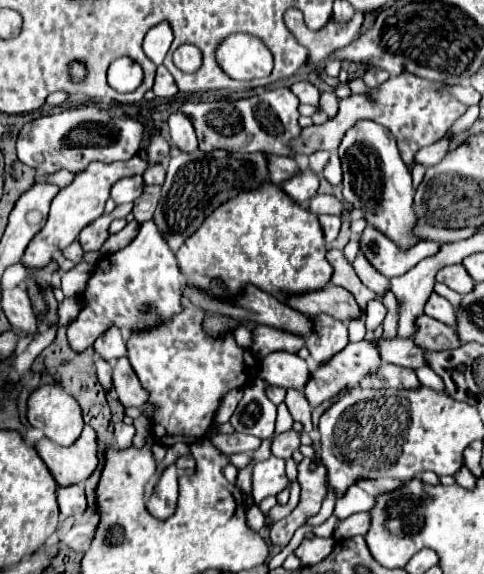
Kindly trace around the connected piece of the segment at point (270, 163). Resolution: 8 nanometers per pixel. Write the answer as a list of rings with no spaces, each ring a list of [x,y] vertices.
[[[265,154],[265,156],[267,156],[267,168],[269,168],[271,182],[281,184],[289,180],[291,176],[295,176],[295,172],[299,170],[293,158],[281,158],[281,156],[271,156],[271,154]]]

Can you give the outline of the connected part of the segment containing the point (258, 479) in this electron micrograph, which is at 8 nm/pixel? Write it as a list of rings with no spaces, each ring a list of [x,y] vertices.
[[[271,456],[255,464],[252,474],[252,497],[255,498],[255,504],[271,494],[279,494],[283,488],[287,488],[287,484],[289,480],[285,476],[285,460]]]

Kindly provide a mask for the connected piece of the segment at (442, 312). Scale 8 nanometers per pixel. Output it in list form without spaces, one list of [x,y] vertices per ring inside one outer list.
[[[433,294],[425,304],[425,314],[447,326],[455,326],[455,310],[447,300],[443,300],[443,296]]]

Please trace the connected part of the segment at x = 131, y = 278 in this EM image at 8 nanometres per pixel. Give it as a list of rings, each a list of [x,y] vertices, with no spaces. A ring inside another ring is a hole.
[[[153,220],[143,222],[137,238],[127,248],[107,254],[97,262],[97,268],[91,274],[83,294],[85,308],[67,328],[71,348],[81,352],[83,348],[93,346],[93,342],[113,324],[125,332],[131,332],[149,328],[163,318],[173,316],[181,310],[181,290],[183,272],[175,254],[167,246],[167,240],[157,224]]]

